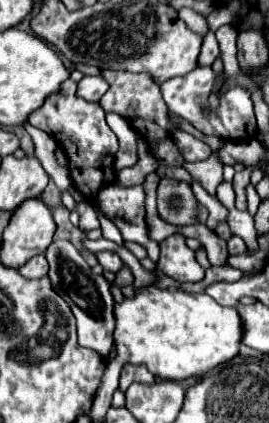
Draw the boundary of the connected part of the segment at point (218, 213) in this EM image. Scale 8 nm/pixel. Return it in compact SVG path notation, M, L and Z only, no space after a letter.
M193 180L193 182L191 182L191 188L193 188L197 200L199 200L199 202L207 208L207 212L209 212L209 218L207 218L207 224L205 224L205 226L207 226L211 232L215 232L215 228L217 228L221 222L227 222L229 210L217 200L217 196L211 196L211 194L201 186L199 180Z

